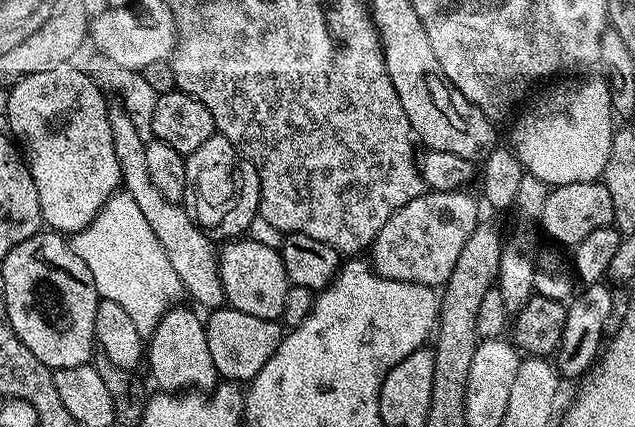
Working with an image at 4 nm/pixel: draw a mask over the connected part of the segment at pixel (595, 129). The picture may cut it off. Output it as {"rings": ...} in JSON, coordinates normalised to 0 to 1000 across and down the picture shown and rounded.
{"rings":[[[931,173],[926,187],[893,183],[888,197],[874,197],[805,300],[802,344],[820,379],[825,405],[846,417],[855,431],[872,436],[896,426],[934,426],[948,415],[953,379],[959,379],[959,342],[972,307],[965,279],[959,211],[950,180]]]}

